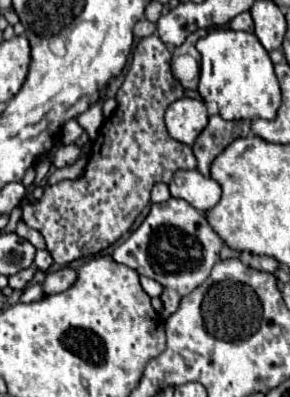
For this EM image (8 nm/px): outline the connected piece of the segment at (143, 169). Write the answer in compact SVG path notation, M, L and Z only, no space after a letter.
M158 34L142 38L138 42L126 80L116 94L118 108L112 114L112 118L104 120L98 138L92 142L86 172L78 180L62 180L52 186L46 186L38 204L24 206L22 220L44 236L46 250L50 252L56 264L66 266L78 258L86 258L106 250L110 244L114 244L118 238L122 238L130 230L130 226L140 216L140 212L150 204L150 190L154 184L160 184L160 182L170 184L176 170L196 170L198 162L192 148L186 144L174 142L164 122L164 114L168 106L184 96L182 84L172 76L170 58L172 58L172 52L158 38Z

